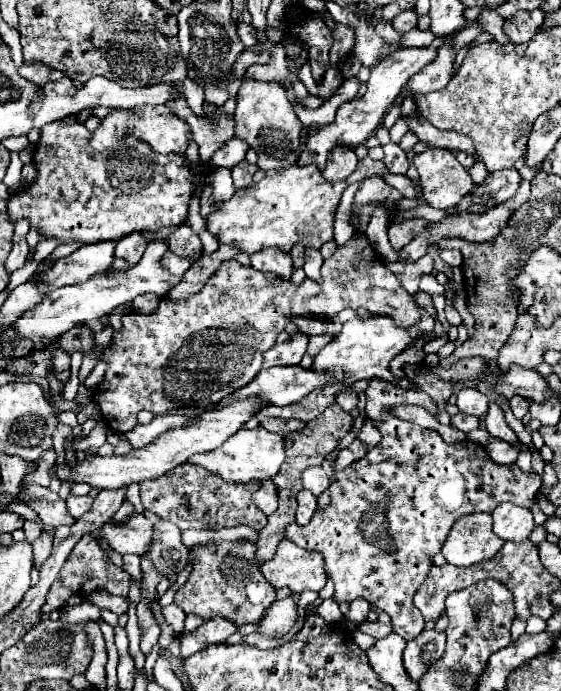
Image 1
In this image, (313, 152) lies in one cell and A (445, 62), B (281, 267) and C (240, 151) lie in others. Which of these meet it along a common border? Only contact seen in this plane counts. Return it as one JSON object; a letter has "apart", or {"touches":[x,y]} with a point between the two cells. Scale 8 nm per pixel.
{"A":{"touches":[421,69]},"B":"apart","C":"apart"}

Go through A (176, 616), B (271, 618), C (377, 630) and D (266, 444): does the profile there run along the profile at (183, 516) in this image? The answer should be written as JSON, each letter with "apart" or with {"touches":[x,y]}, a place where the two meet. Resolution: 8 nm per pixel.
{"A":"apart","B":"apart","C":"apart","D":{"touches":[220,477]}}

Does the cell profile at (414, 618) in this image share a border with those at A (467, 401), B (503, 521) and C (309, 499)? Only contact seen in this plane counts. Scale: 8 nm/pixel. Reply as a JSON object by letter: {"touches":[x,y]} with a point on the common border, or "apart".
{"A":"apart","B":{"touches":[512,502]},"C":{"touches":[307,522]}}

